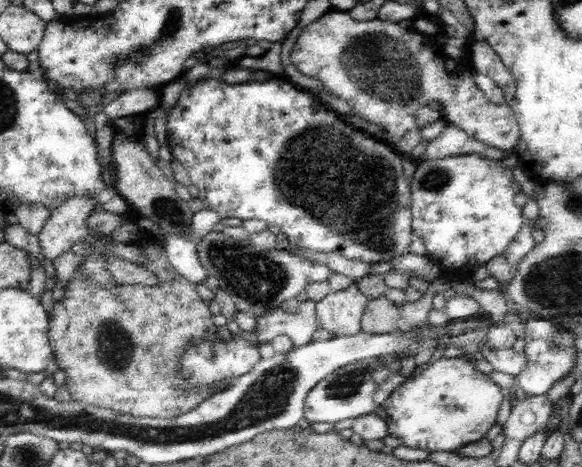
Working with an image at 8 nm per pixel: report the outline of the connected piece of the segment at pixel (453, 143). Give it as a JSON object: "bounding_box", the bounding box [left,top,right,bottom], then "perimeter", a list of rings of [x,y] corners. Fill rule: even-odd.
{"bounding_box":[422,122,511,161],"perimeter":[[[447,122],[447,126],[440,131],[440,134],[428,142],[422,157],[437,159],[453,154],[479,154],[483,158],[498,161],[511,153],[506,150],[497,150],[493,146],[487,146],[471,138],[462,128]]]}

